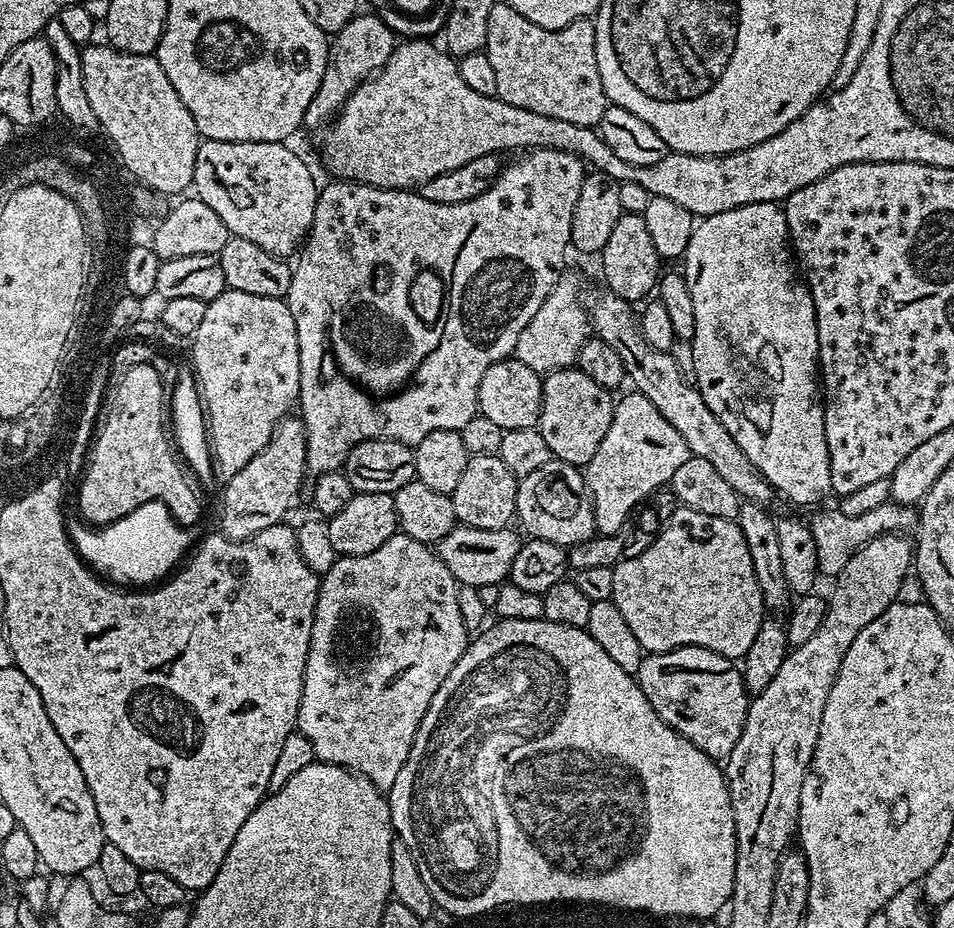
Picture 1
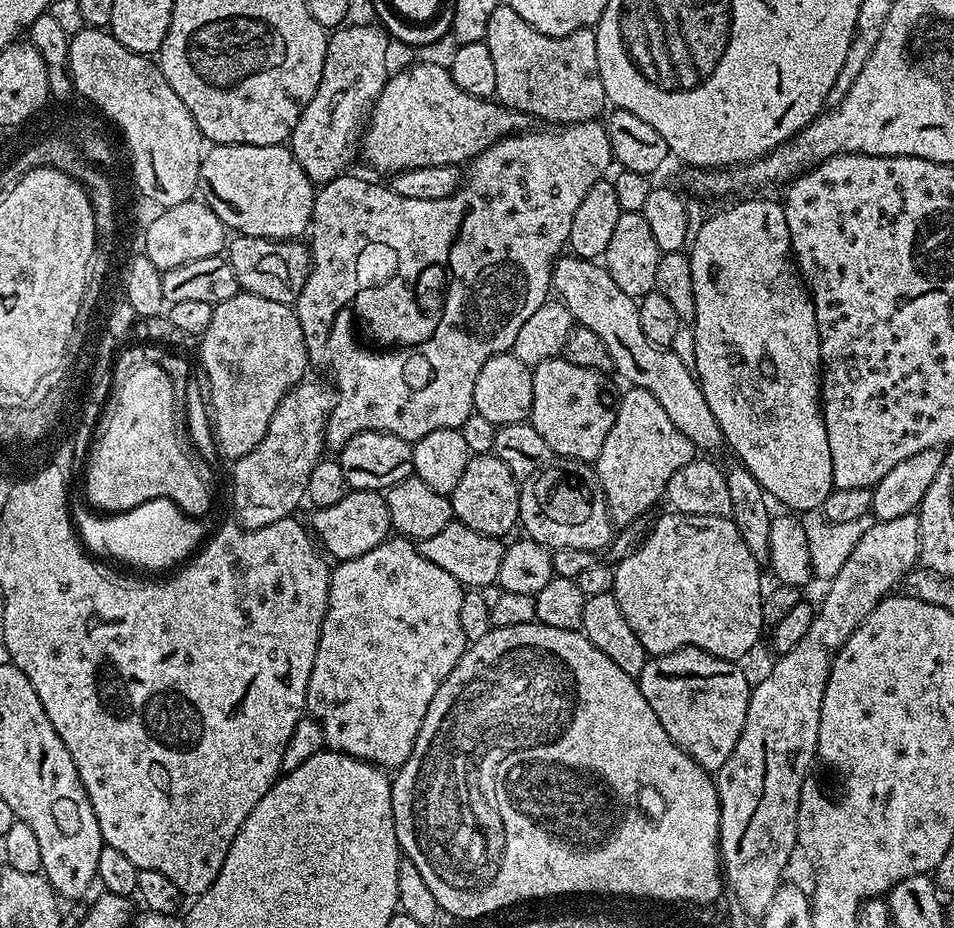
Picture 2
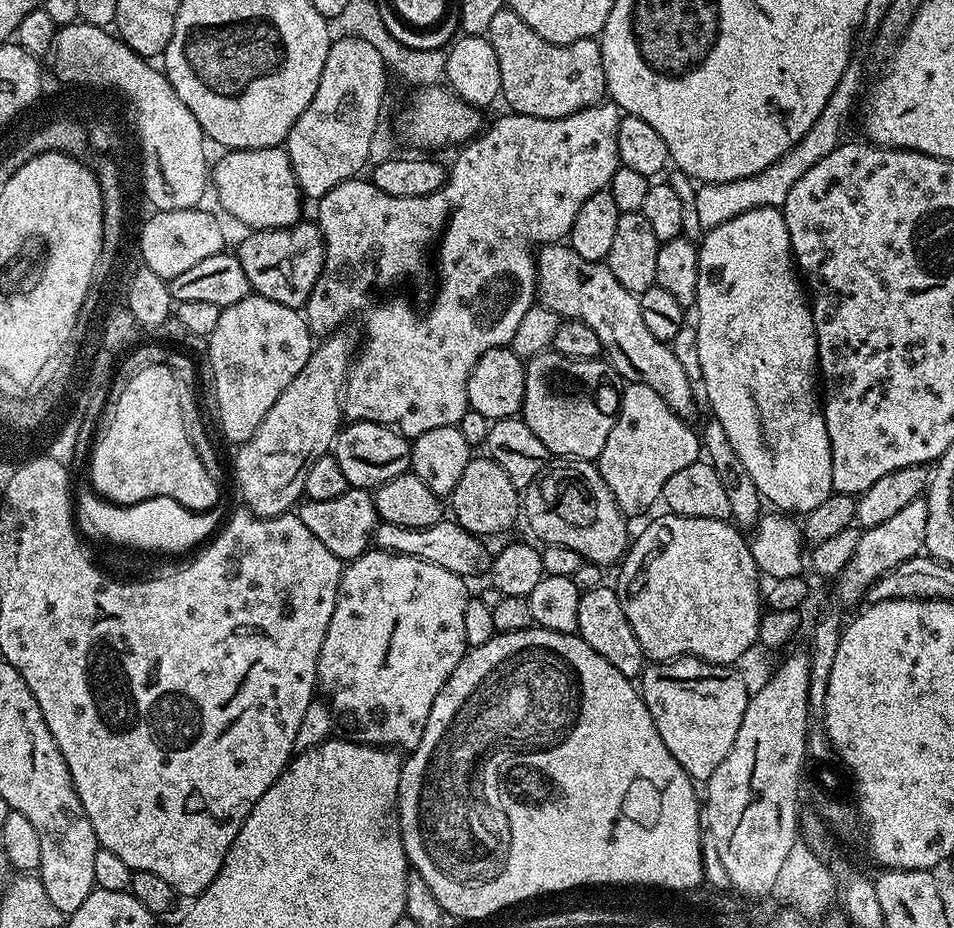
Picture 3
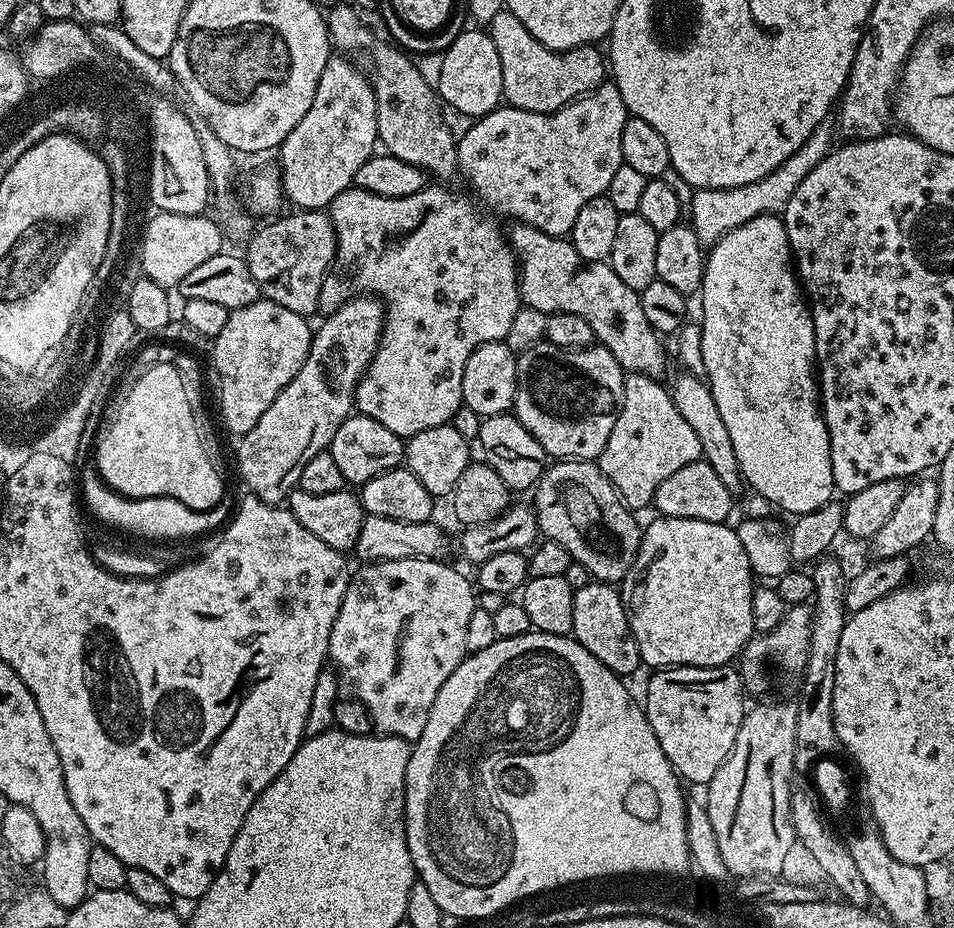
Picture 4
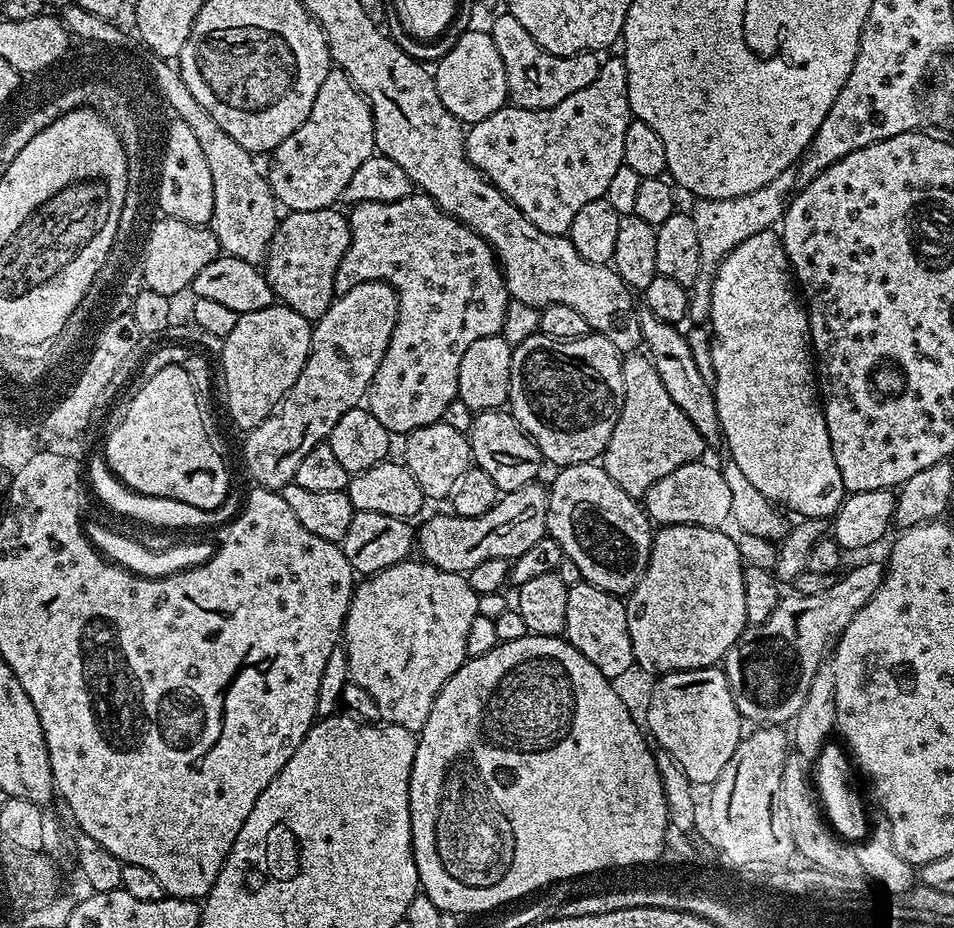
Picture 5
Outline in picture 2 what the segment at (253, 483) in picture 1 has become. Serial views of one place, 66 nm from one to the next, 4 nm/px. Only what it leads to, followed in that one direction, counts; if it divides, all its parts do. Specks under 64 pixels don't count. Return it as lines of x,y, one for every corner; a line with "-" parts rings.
305,378
290,389
274,410
262,442
231,465
232,508
240,527
261,528
291,517
305,499
310,470
326,452
326,414
332,411
334,392
325,384

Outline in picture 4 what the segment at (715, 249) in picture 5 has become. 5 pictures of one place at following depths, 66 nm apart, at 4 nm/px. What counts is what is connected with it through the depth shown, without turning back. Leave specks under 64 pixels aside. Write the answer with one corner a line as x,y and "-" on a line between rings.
831,119
823,120
814,128
814,133
774,171
756,182
746,183
744,186
728,188
697,188
691,195
690,226
698,236
700,244
709,248
722,239
730,230
736,229
744,222
752,221
756,217
781,215
794,190
801,184
803,178
814,170
818,163
822,162
834,146
833,138
836,138
836,128

